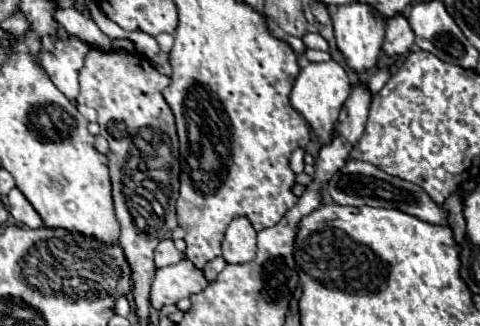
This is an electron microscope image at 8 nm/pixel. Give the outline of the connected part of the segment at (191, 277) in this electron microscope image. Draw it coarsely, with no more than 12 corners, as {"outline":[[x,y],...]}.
{"outline":[[189,260],[159,268],[151,306],[177,304],[207,286]]}

